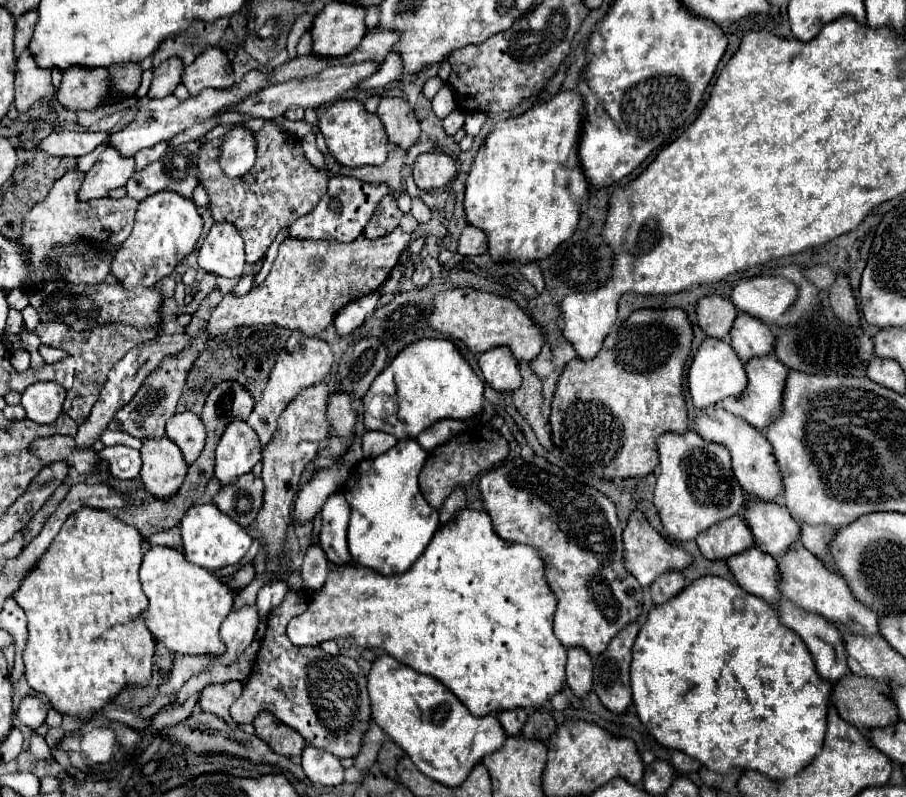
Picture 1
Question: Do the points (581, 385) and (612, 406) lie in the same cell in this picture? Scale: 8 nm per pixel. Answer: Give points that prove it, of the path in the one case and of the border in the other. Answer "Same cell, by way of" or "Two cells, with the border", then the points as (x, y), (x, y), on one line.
Same cell, by way of (597, 391)

